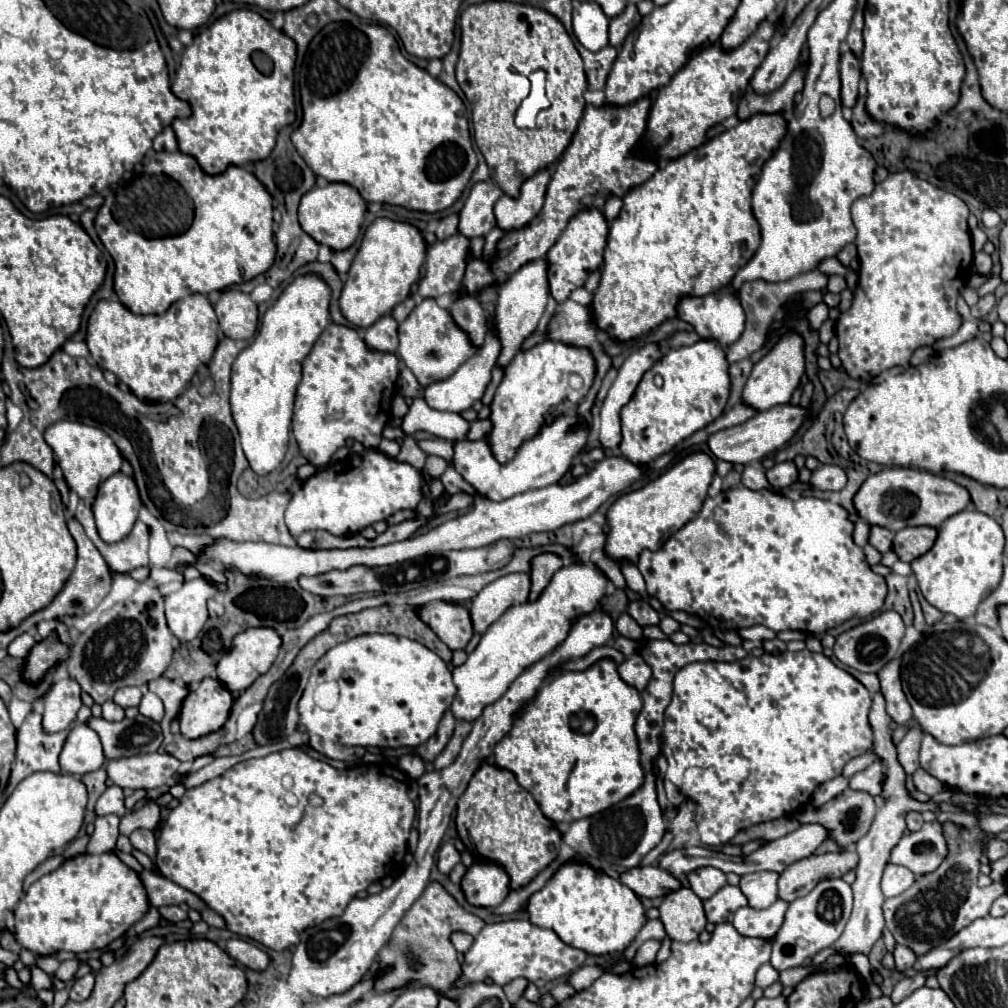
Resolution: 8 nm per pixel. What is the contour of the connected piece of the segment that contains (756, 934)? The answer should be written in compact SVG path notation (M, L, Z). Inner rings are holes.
M777 900L765 910L753 910L751 906L743 906L741 910L735 912L733 926L741 936L773 942L779 928L783 926L785 910L787 910L787 902L781 900Z

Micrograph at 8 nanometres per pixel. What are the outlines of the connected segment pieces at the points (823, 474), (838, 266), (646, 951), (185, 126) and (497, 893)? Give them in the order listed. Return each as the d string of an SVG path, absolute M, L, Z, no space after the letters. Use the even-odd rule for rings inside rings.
M821 464L817 470L813 470L809 484L817 490L841 490L845 486L847 478L845 472L839 466Z
M825 258L825 260L821 260L819 264L817 264L817 270L821 272L821 274L825 274L825 276L833 276L833 274L839 274L839 276L845 276L847 272L849 272L849 268L847 266L843 266L841 262L839 262L839 258Z
M647 940L647 942L643 942L643 944L637 948L637 952L635 952L631 964L633 964L633 966L653 964L653 962L655 962L655 956L657 956L657 952L659 952L659 948L661 948L661 942L659 942L659 940Z
M233 10L201 30L193 44L185 48L171 84L173 94L187 100L193 110L189 118L171 124L179 150L193 156L207 174L221 174L227 166L245 168L247 162L265 160L275 146L277 132L295 120L293 80L289 78L295 68L295 52L295 42L253 10Z
M461 862L455 864L449 878L455 884L461 882L461 890L465 894L465 900L471 906L495 908L503 902L503 898L511 890L505 870L493 862L477 862L467 870L467 874L465 874L465 870L467 868Z

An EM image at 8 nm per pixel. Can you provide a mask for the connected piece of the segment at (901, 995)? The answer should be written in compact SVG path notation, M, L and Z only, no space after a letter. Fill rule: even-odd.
M917 966L917 970L919 970L917 976L913 976L913 978L903 978L901 982L897 982L897 986L895 986L893 992L891 992L891 1000L893 1000L893 1004L899 1004L899 1002L905 1000L909 994L913 994L913 992L917 990L917 986L923 986L927 974L935 974L935 970L925 972L925 970L921 970L919 966Z

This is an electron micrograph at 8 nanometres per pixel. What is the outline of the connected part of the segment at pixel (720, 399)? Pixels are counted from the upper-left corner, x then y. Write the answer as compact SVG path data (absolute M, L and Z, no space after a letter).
M701 340L693 346L667 350L665 356L645 372L631 402L621 410L621 454L633 464L649 464L719 418L727 398L729 374L725 352L715 340Z

